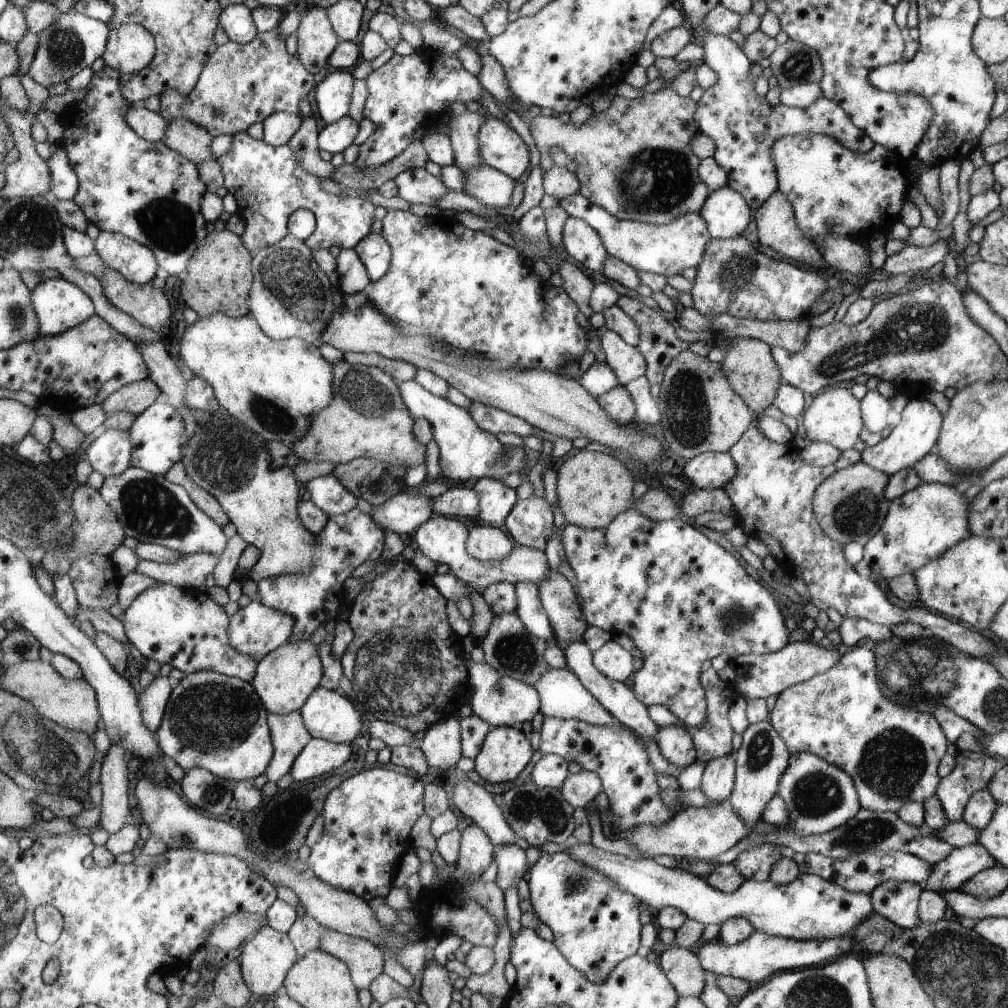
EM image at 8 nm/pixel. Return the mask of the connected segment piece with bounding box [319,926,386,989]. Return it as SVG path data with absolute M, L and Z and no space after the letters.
M324 926L320 928L319 949L342 959L351 970L355 987L360 989L368 989L386 968L383 950L376 947L375 943Z

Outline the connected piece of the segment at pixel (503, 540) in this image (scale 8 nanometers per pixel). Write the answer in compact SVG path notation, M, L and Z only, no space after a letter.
M476 524L468 528L468 554L482 562L506 560L515 545L501 526Z

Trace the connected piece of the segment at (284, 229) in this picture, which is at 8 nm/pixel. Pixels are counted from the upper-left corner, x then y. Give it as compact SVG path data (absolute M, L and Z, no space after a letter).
M240 132L232 136L232 150L226 152L223 156L216 158L218 164L222 168L224 175L224 188L227 192L236 198L238 211L246 230L240 236L243 239L244 246L248 251L258 251L266 246L273 246L279 241L283 241L289 235L288 222L289 218L298 209L306 209L314 213L316 217L316 230L310 234L309 238L304 240L311 250L329 250L332 246L344 249L354 249L358 242L372 234L372 224L374 223L374 204L370 200L364 198L350 198L350 196L340 196L340 194L328 193L322 188L321 178L316 174L310 174L308 170L300 168L296 163L296 151L290 146L284 145L274 147L268 145L262 140L254 140L246 132Z

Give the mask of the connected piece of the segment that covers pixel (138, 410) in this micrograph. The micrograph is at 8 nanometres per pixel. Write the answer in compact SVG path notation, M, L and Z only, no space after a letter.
M151 380L134 382L113 393L101 406L106 418L116 412L128 412L138 417L146 408L162 400L158 386Z

